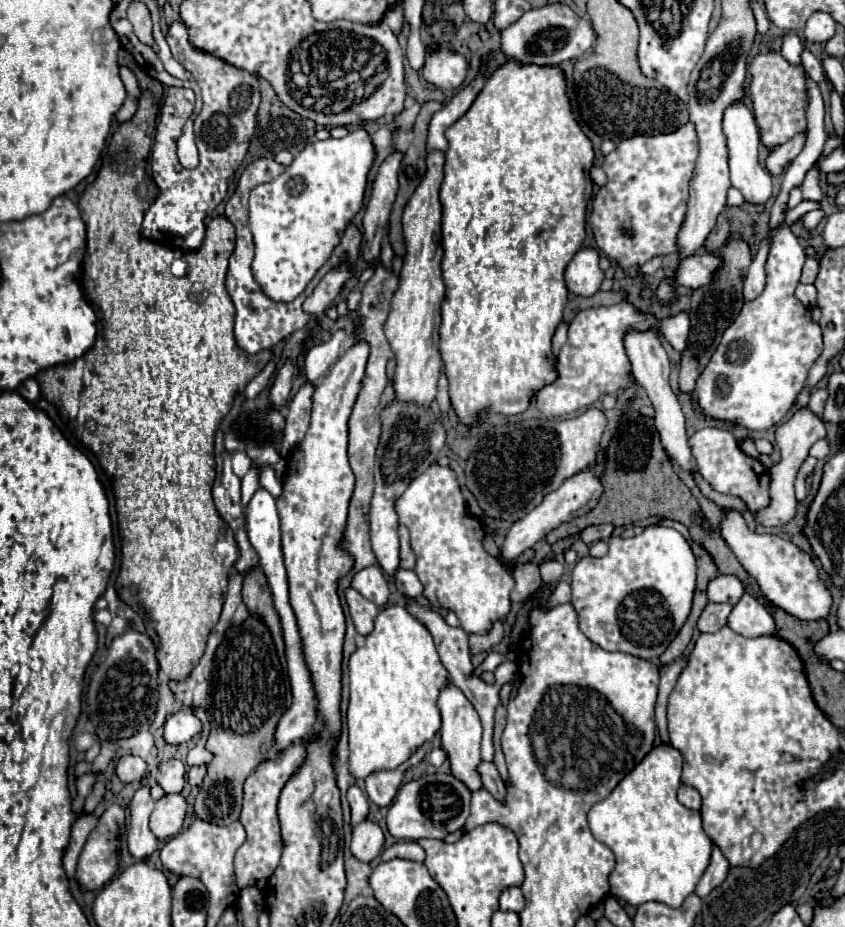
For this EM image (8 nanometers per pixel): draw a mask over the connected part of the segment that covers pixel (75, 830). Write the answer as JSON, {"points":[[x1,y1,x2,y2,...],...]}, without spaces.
{"points":[[85,815,85,817,77,819,75,825,73,825,71,829,69,847,67,847,67,851,65,851,65,859,63,859,63,868,69,879,75,879,79,855,81,855,81,851,83,851,83,845,85,845,87,835,93,831,95,825,97,825,97,817]]}

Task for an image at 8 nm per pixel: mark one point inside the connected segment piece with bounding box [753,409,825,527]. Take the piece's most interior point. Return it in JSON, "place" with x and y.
{"place":[794,438]}

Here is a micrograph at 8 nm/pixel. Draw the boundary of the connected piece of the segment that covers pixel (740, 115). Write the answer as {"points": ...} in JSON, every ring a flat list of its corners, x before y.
{"points":[[735,101,725,109,723,115,723,133,727,137,727,149,729,149,729,169,731,169,731,183,737,187,743,197,749,203,763,205,771,195,771,175,767,169,761,169,759,165,759,131,753,119,751,109,745,105,745,101]]}

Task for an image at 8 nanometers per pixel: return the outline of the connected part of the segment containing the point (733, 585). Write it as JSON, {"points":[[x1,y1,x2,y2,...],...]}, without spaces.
{"points":[[717,575,707,585,707,597,711,603,735,605,743,595,743,585,735,575]]}

